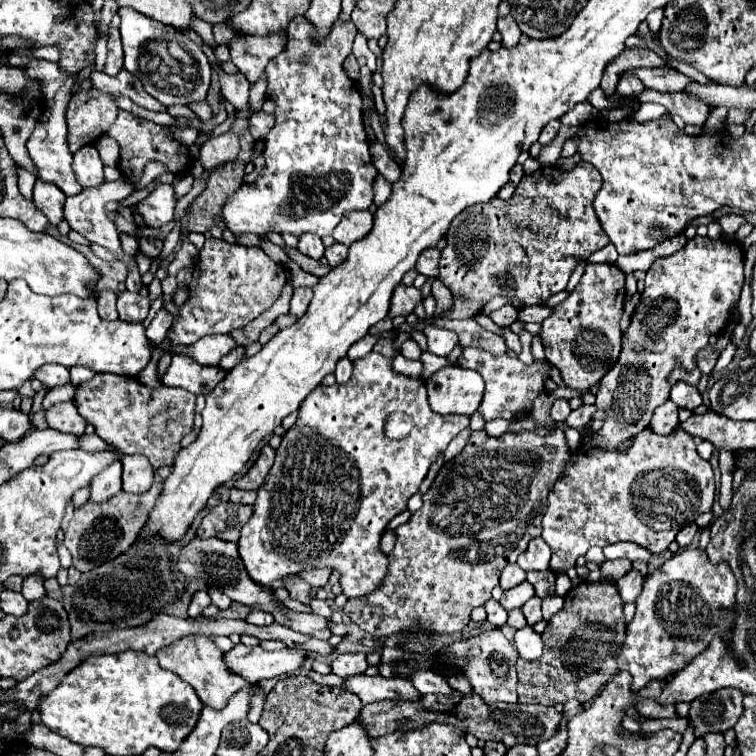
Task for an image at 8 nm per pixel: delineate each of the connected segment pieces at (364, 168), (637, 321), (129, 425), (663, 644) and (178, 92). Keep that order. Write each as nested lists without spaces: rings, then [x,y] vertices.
[[[297,16],[289,28],[287,28],[287,48],[275,56],[273,60],[269,60],[267,68],[265,68],[265,76],[267,76],[267,98],[271,98],[275,102],[275,126],[269,130],[267,138],[265,138],[265,150],[263,150],[263,158],[265,158],[265,168],[261,170],[261,174],[257,176],[257,180],[249,186],[241,186],[223,206],[223,220],[227,224],[227,228],[233,232],[233,234],[239,234],[239,232],[253,232],[253,234],[267,234],[269,230],[275,230],[275,232],[289,232],[289,234],[295,234],[295,236],[301,236],[303,232],[313,232],[317,236],[327,236],[333,232],[333,228],[339,224],[341,220],[341,214],[343,212],[349,212],[349,210],[367,210],[371,204],[373,204],[373,182],[377,178],[377,168],[373,166],[373,160],[371,160],[371,152],[369,152],[369,140],[365,136],[365,130],[363,130],[363,104],[361,104],[361,94],[359,94],[359,88],[357,84],[345,74],[343,70],[343,62],[345,58],[351,54],[351,46],[353,46],[353,40],[357,36],[357,28],[351,20],[343,22],[341,18],[337,18],[329,30],[327,36],[323,38],[315,38],[317,34],[317,26],[309,20],[305,20],[305,16]]]
[[[695,236],[693,240],[687,240],[687,244],[675,252],[673,256],[659,258],[653,262],[653,266],[647,270],[645,278],[645,290],[641,294],[641,300],[635,308],[635,314],[631,318],[629,328],[623,334],[623,348],[617,364],[603,376],[603,380],[595,388],[597,402],[595,406],[605,412],[603,426],[595,432],[587,432],[599,448],[605,450],[617,450],[621,442],[637,436],[645,428],[649,428],[653,410],[669,400],[671,384],[669,374],[675,366],[685,368],[691,372],[697,366],[697,354],[709,344],[711,334],[721,334],[725,326],[731,322],[731,310],[733,304],[739,300],[745,274],[743,274],[743,248],[737,240],[711,240],[707,236]]]
[[[105,372],[105,374],[95,374],[89,382],[83,382],[77,386],[75,404],[77,404],[79,414],[95,426],[95,434],[101,436],[109,446],[119,448],[123,454],[147,456],[155,470],[161,466],[173,466],[175,456],[181,450],[181,438],[193,432],[195,396],[185,388],[169,388],[169,386],[149,388],[131,376]]]
[[[683,550],[681,554],[669,558],[661,568],[657,568],[653,574],[645,576],[643,592],[637,598],[637,612],[633,620],[627,624],[627,638],[621,648],[621,654],[617,656],[619,670],[627,670],[633,676],[633,690],[641,690],[649,680],[661,678],[661,676],[673,676],[693,656],[697,656],[701,650],[707,648],[709,640],[715,634],[727,636],[729,634],[729,620],[721,620],[719,608],[733,608],[735,600],[735,576],[729,570],[727,564],[713,566],[705,552],[701,550]]]
[[[119,8],[121,40],[125,50],[125,70],[137,76],[145,90],[165,106],[193,104],[207,98],[211,82],[211,64],[187,34],[159,24],[157,20],[135,12],[133,8]]]

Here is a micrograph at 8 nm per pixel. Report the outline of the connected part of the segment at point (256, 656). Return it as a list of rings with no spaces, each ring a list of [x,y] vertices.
[[[237,644],[229,652],[223,654],[223,662],[229,668],[229,672],[255,684],[263,678],[277,678],[277,676],[293,674],[303,662],[303,652],[291,650],[291,648],[265,652],[261,646],[253,648],[253,646]]]

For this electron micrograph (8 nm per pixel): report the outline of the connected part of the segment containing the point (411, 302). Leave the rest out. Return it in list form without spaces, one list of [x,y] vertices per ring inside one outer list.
[[[403,282],[397,284],[395,292],[393,292],[393,298],[391,298],[391,310],[389,310],[389,316],[395,318],[395,316],[407,316],[415,310],[415,304],[421,300],[421,292],[415,288],[415,286],[405,286]]]

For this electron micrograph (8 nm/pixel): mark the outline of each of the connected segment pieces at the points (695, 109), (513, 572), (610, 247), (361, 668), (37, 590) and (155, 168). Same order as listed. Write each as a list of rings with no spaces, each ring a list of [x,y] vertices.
[[[643,90],[641,96],[635,96],[639,102],[657,102],[667,108],[669,114],[679,116],[685,124],[703,126],[709,118],[709,106],[701,104],[701,100],[693,100],[693,96],[685,96],[685,92],[657,92]]]
[[[507,564],[501,572],[501,588],[507,590],[507,588],[513,588],[521,582],[525,582],[525,572],[517,564]]]
[[[609,243],[603,249],[593,253],[587,260],[585,260],[586,264],[593,263],[610,263],[614,264],[618,258],[618,253],[615,246],[612,243]]]
[[[363,652],[341,654],[331,662],[331,670],[333,670],[333,674],[337,674],[341,678],[363,674],[367,670],[367,656]]]
[[[27,576],[23,582],[23,590],[21,594],[27,600],[39,600],[41,596],[45,596],[45,586],[43,586],[43,576]]]
[[[151,160],[151,162],[147,162],[147,164],[145,164],[143,174],[139,176],[139,180],[133,180],[133,182],[131,182],[131,180],[119,178],[119,180],[115,180],[115,182],[103,182],[101,186],[85,188],[85,190],[81,190],[79,194],[69,196],[69,198],[65,200],[63,214],[65,214],[65,220],[69,222],[69,226],[71,226],[73,230],[77,230],[79,234],[83,234],[89,242],[97,242],[97,244],[105,246],[107,250],[111,250],[111,252],[117,256],[117,260],[121,260],[123,264],[127,264],[127,268],[129,268],[129,282],[125,282],[125,286],[127,286],[127,290],[129,290],[129,292],[139,292],[139,288],[141,288],[141,274],[139,274],[139,268],[137,268],[135,258],[123,252],[121,242],[119,242],[117,228],[115,228],[115,224],[107,218],[105,202],[109,202],[109,200],[125,200],[125,198],[127,198],[127,196],[131,196],[135,190],[145,188],[151,180],[155,180],[157,176],[161,176],[161,174],[165,174],[165,172],[167,172],[167,166],[165,166],[163,162],[159,162],[159,160]]]

